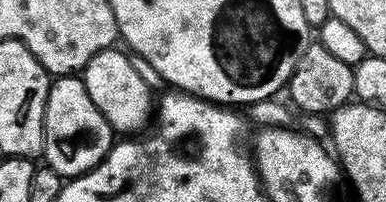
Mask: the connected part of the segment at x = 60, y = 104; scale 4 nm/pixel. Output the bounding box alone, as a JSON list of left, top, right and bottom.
[42,77,112,180]

